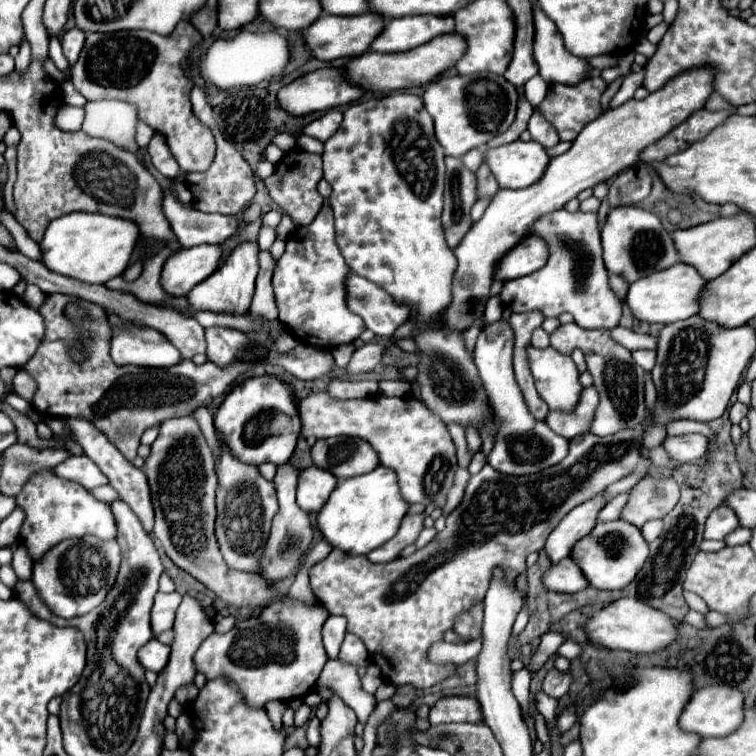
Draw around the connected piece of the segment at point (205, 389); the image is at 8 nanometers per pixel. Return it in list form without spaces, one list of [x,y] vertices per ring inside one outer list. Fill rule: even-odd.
[[[47,294],[45,302],[37,310],[45,320],[45,336],[33,358],[23,368],[37,380],[39,386],[31,406],[35,410],[41,408],[39,412],[45,416],[49,414],[59,418],[89,420],[127,460],[133,460],[137,456],[139,438],[147,428],[159,426],[163,420],[175,416],[193,414],[201,406],[209,406],[219,394],[225,392],[227,386],[235,382],[241,372],[255,366],[255,360],[251,356],[249,360],[237,360],[229,368],[219,368],[213,362],[195,366],[191,360],[181,360],[171,368],[117,366],[109,356],[111,326],[105,318],[107,314],[103,308],[99,308],[99,304],[87,304],[87,300],[75,300],[75,296]],[[67,302],[79,302],[91,310],[91,320],[85,328],[87,360],[83,364],[75,364],[69,354],[69,348],[75,340],[75,328],[63,314]]]

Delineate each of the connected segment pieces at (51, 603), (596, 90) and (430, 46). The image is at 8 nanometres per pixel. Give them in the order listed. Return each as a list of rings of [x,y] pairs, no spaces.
[[[81,536],[63,540],[49,552],[41,556],[39,562],[33,562],[33,584],[39,592],[39,596],[45,600],[45,604],[61,618],[75,618],[83,616],[91,610],[95,610],[107,596],[107,592],[115,586],[115,578],[121,564],[121,550],[117,540],[99,540],[97,536]]]
[[[587,78],[575,86],[565,86],[565,84],[553,84],[545,96],[545,100],[537,106],[537,110],[547,118],[547,122],[551,122],[555,126],[555,130],[559,132],[561,140],[569,140],[573,142],[577,138],[577,134],[601,114],[601,106],[599,106],[599,98],[605,92],[607,82],[603,78]]]
[[[445,34],[445,36],[437,36],[433,40],[429,40],[423,46],[417,46],[413,50],[407,52],[395,52],[395,54],[379,54],[379,52],[365,52],[359,58],[353,58],[347,64],[347,76],[351,82],[363,86],[365,90],[379,90],[379,92],[387,92],[387,90],[403,90],[403,88],[415,88],[415,86],[423,86],[429,84],[431,80],[435,80],[437,76],[441,76],[443,72],[451,70],[457,60],[463,56],[463,52],[467,50],[467,40],[457,34]]]

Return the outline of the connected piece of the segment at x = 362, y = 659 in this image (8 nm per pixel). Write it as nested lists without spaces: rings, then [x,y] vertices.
[[[347,634],[341,646],[341,658],[343,662],[353,662],[357,666],[367,666],[367,648],[363,640],[355,634]]]

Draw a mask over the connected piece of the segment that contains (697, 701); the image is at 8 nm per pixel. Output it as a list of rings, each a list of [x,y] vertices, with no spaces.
[[[723,684],[705,686],[693,694],[693,698],[689,700],[689,704],[685,706],[685,710],[679,718],[679,724],[683,730],[701,734],[703,738],[727,736],[727,734],[735,732],[739,728],[739,724],[743,722],[743,700],[745,700],[745,696],[737,688],[727,688]]]

